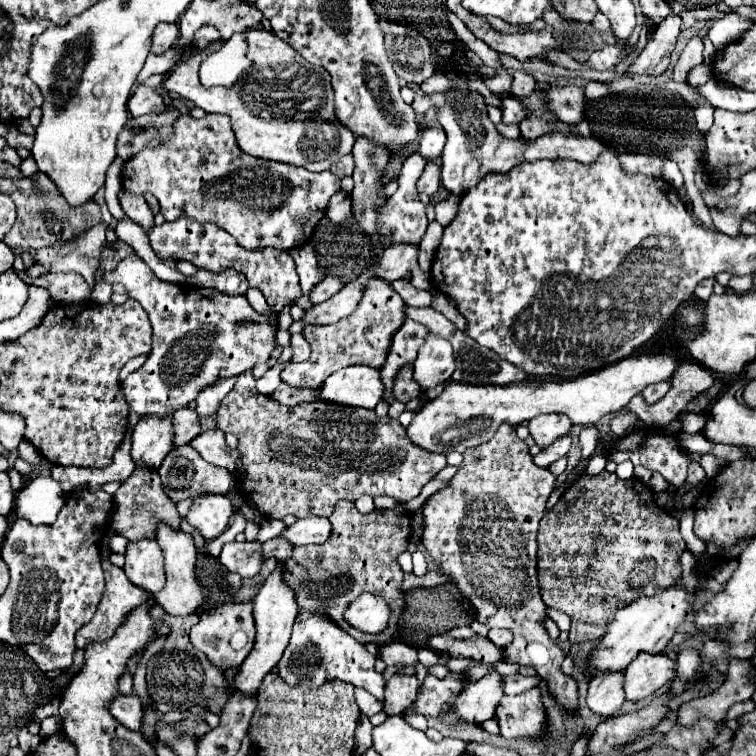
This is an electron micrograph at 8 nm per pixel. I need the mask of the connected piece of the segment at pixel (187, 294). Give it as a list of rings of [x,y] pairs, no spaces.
[[[137,254],[125,258],[117,266],[117,270],[105,272],[102,279],[109,284],[121,282],[127,288],[127,294],[137,300],[149,314],[153,326],[153,346],[147,356],[147,362],[137,372],[129,374],[129,378],[121,386],[129,408],[143,416],[167,416],[179,408],[189,406],[191,402],[195,402],[197,394],[203,388],[213,386],[223,378],[239,376],[241,372],[251,370],[251,366],[257,362],[267,362],[275,348],[275,322],[257,314],[245,296],[227,296],[213,288],[193,288],[185,284],[163,282]]]

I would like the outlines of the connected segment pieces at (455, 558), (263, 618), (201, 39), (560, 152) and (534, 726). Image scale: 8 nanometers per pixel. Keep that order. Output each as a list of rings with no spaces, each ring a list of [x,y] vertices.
[[[503,424],[495,436],[477,448],[467,448],[463,452],[463,464],[459,472],[451,478],[451,486],[433,494],[425,506],[425,532],[423,546],[427,552],[441,564],[441,570],[447,572],[469,604],[475,608],[475,620],[485,624],[487,628],[505,628],[513,632],[511,644],[503,648],[503,660],[531,666],[537,670],[539,678],[545,680],[549,694],[565,712],[579,710],[579,694],[577,684],[571,676],[561,672],[561,662],[565,652],[549,638],[543,628],[545,620],[545,604],[541,600],[539,584],[537,584],[537,526],[545,514],[545,504],[549,492],[555,488],[555,476],[547,468],[539,468],[533,464],[533,456],[529,454],[529,446],[515,434],[511,424]]]
[[[277,566],[271,576],[267,578],[267,582],[261,586],[259,594],[253,598],[253,620],[255,620],[255,646],[249,652],[247,660],[243,660],[243,664],[239,666],[235,678],[227,684],[227,690],[231,692],[231,696],[235,692],[241,692],[245,696],[255,696],[265,674],[271,672],[273,666],[277,666],[277,660],[283,656],[285,646],[289,644],[289,636],[291,636],[291,626],[295,622],[297,616],[297,602],[295,602],[295,594],[291,592],[291,588],[283,582],[283,568]]]
[[[205,24],[205,28],[199,28],[199,30],[195,32],[193,44],[195,44],[197,48],[205,48],[205,46],[209,46],[211,42],[217,42],[217,40],[221,40],[219,30],[215,30],[215,28],[211,28],[211,26]]]
[[[477,94],[473,102],[455,102],[447,98],[445,106],[437,110],[437,118],[447,134],[447,144],[441,156],[441,182],[451,194],[457,194],[457,196],[463,196],[463,192],[473,188],[479,180],[483,180],[483,176],[491,172],[507,172],[513,166],[527,160],[533,162],[539,158],[575,158],[579,162],[591,162],[599,156],[599,152],[607,148],[595,138],[583,138],[575,134],[567,136],[557,132],[539,136],[533,142],[503,138],[495,130],[495,124],[489,120],[487,104],[481,94]]]
[[[531,688],[517,696],[503,696],[495,710],[495,718],[503,738],[543,738],[545,712],[541,706],[539,688]]]

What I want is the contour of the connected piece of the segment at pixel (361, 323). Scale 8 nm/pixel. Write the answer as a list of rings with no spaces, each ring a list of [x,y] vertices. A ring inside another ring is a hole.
[[[371,278],[367,290],[357,304],[355,312],[341,318],[335,324],[303,324],[303,336],[311,344],[311,356],[307,362],[289,364],[281,372],[281,380],[293,388],[321,388],[323,380],[339,368],[363,364],[369,368],[383,368],[387,362],[387,352],[391,348],[393,334],[405,322],[405,304],[401,296],[389,286],[389,282]]]

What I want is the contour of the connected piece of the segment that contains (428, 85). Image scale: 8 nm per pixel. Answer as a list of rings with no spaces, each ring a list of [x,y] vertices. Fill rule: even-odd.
[[[435,73],[432,77],[420,83],[419,86],[426,94],[444,92],[446,90],[456,90],[455,86],[449,82],[449,79],[446,76],[438,73]]]

